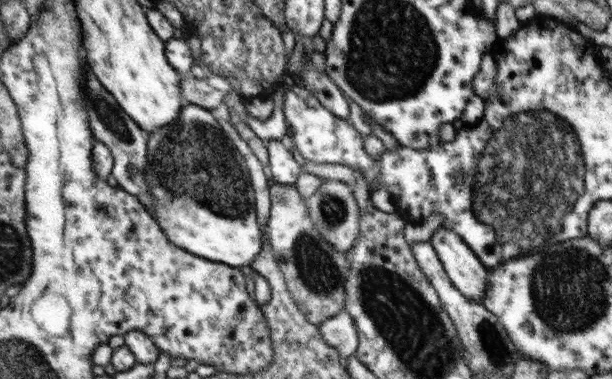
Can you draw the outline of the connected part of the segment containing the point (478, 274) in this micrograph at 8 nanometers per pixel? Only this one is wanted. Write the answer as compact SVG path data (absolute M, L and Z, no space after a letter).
M438 227L430 241L454 288L481 304L488 290L488 270L470 246L446 227Z

